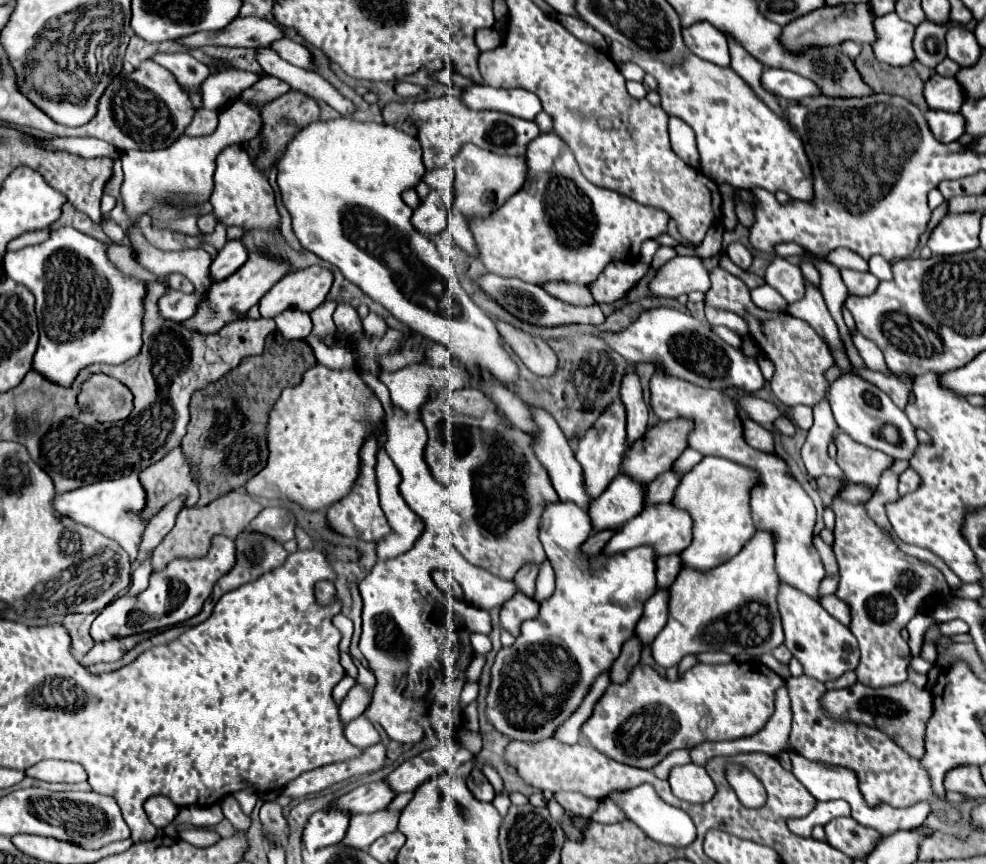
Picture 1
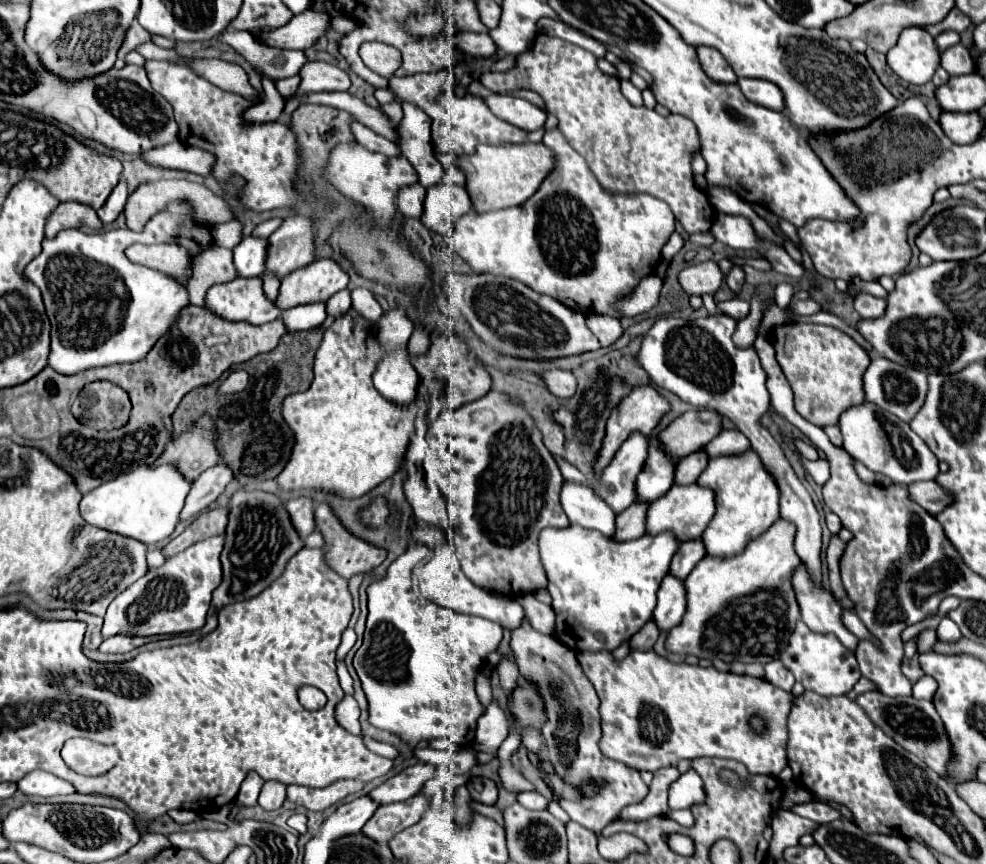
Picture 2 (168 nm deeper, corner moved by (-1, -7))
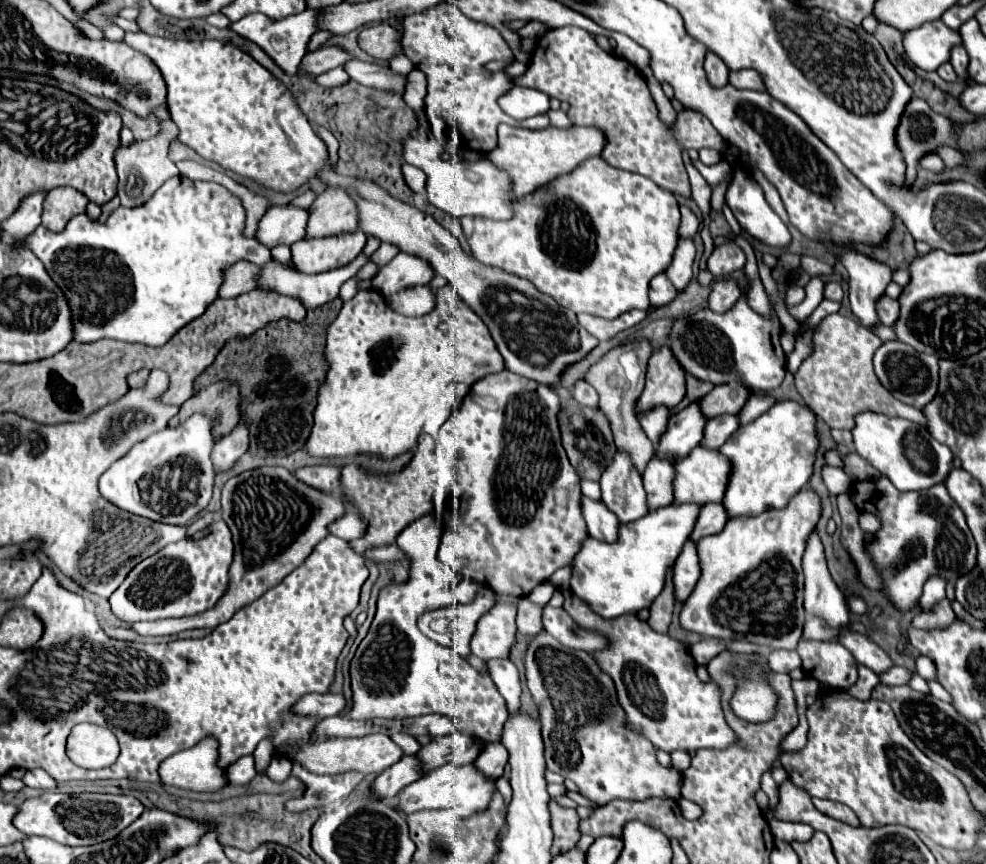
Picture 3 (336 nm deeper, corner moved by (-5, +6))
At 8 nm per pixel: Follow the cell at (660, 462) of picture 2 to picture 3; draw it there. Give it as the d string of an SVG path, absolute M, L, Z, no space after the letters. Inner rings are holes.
M695 401L687 405L669 419L667 433L661 437L661 443L655 453L669 459L683 459L693 447L701 443L705 423L707 417L703 415L699 403Z

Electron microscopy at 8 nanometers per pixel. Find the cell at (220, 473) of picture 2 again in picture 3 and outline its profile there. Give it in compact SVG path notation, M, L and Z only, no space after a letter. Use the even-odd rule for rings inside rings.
M239 423L231 433L227 433L213 451L213 463L217 471L227 471L233 463L249 449L249 431Z

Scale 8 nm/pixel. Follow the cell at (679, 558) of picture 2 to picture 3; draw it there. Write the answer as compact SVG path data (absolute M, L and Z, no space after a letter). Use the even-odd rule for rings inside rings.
M707 503L703 509L701 509L701 515L697 519L697 525L691 533L691 539L693 541L699 541L707 535L715 535L715 533L721 533L725 523L727 523L729 515L725 515L725 507L723 503Z

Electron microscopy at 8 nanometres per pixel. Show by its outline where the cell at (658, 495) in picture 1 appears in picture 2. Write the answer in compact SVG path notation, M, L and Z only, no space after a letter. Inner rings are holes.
M701 450L691 454L691 456L685 456L675 466L673 484L693 484L693 482L697 482L699 474L705 470L705 466L707 466L707 456Z

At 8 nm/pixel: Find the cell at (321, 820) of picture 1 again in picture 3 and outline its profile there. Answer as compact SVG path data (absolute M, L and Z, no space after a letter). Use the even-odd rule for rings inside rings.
M403 755L393 767L385 769L373 783L373 793L379 799L395 797L403 787L423 775L423 763L417 755Z

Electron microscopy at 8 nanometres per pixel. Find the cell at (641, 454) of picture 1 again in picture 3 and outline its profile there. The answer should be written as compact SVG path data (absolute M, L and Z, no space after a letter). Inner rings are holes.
M725 383L715 385L711 393L699 399L703 413L711 419L723 413L737 413L749 399L749 387L745 383Z

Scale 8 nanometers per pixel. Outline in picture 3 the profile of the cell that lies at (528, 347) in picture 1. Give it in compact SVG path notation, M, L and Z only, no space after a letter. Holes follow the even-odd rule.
M579 381L579 383L573 387L573 391L575 391L575 401L579 401L581 405L599 407L599 395L597 395L597 391L595 391L589 383Z

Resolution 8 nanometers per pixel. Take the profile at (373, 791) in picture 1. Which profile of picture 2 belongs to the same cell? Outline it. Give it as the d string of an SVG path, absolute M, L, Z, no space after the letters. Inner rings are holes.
M415 764L405 768L401 774L389 778L385 784L377 786L375 790L371 790L369 794L373 796L373 800L377 800L377 804L393 804L393 802L401 802L407 800L409 796L415 796L419 792L419 788L433 778L435 766L431 764Z

